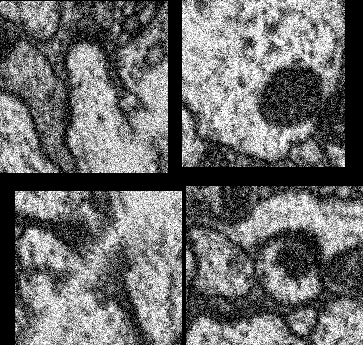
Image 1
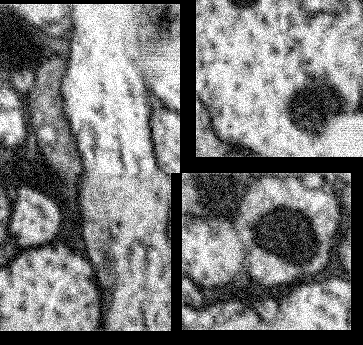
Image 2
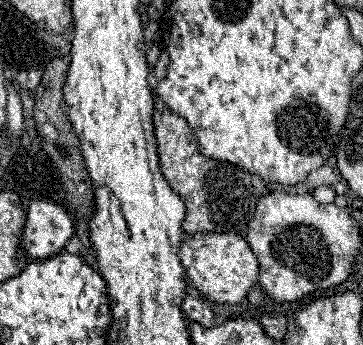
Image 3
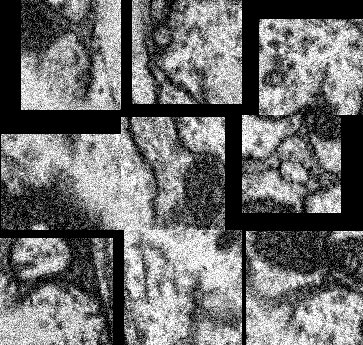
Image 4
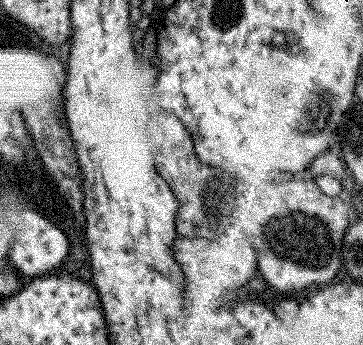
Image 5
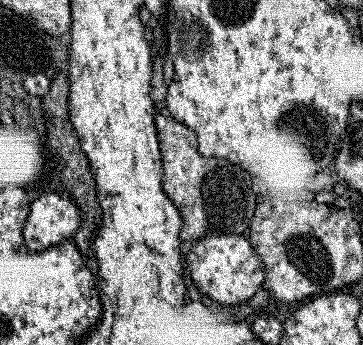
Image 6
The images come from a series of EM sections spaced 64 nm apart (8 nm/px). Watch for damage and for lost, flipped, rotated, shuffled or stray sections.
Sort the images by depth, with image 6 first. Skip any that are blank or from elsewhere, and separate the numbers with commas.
6, 3, 2, 5, 4, 1

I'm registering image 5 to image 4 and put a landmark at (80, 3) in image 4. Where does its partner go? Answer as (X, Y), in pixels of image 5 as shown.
(61, 24)

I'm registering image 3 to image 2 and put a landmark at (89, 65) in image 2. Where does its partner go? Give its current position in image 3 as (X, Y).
(91, 62)

